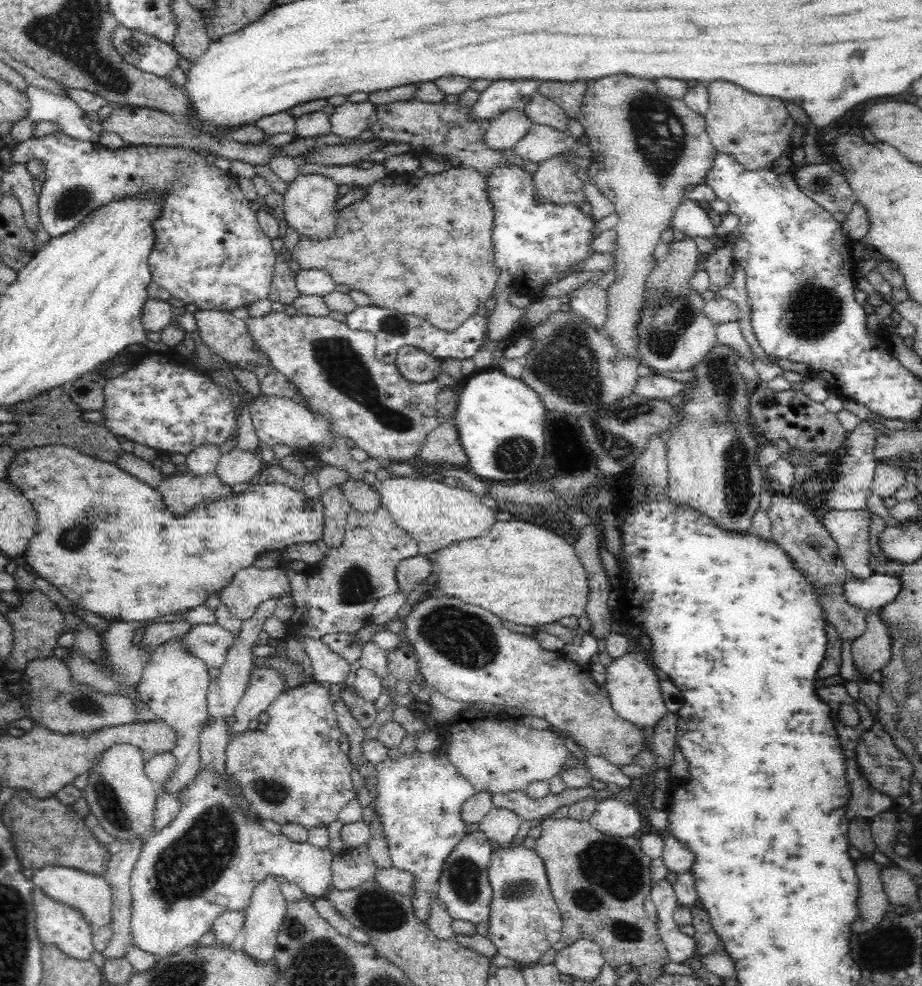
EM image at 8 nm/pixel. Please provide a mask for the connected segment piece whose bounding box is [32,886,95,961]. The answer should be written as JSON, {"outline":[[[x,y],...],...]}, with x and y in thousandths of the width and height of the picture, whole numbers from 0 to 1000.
{"outline":[[[39,899],[35,902],[35,909],[39,926],[38,940],[43,957],[60,957],[75,971],[98,974],[98,970],[103,963],[100,955],[102,941],[98,938],[98,934],[87,924],[52,910],[46,902]]]}

